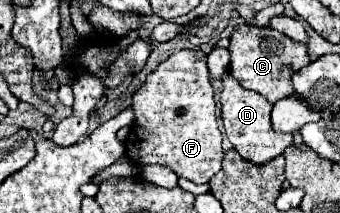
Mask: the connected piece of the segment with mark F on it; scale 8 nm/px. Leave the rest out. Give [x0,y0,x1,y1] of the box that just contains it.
[124,50,222,184]

